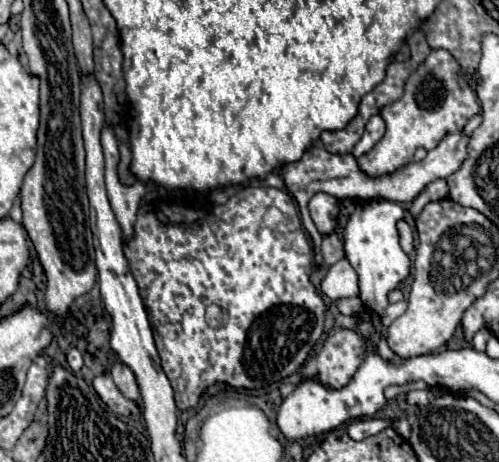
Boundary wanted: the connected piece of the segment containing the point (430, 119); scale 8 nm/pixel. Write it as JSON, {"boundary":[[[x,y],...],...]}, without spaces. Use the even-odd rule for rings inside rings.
{"boundary":[[[442,48],[432,50],[418,70],[408,78],[404,96],[398,102],[382,108],[380,116],[386,122],[386,134],[368,154],[358,158],[358,164],[370,176],[390,174],[406,166],[416,148],[434,148],[448,132],[462,132],[466,122],[478,112],[478,98],[460,74],[460,66],[452,54]]]}

